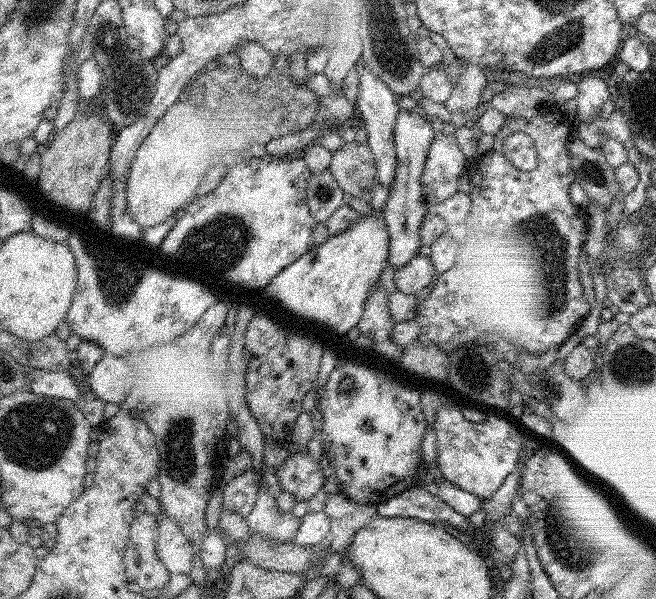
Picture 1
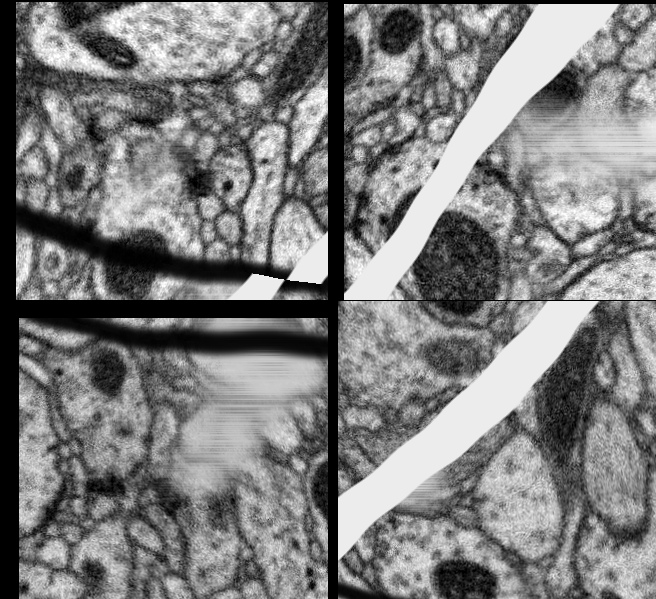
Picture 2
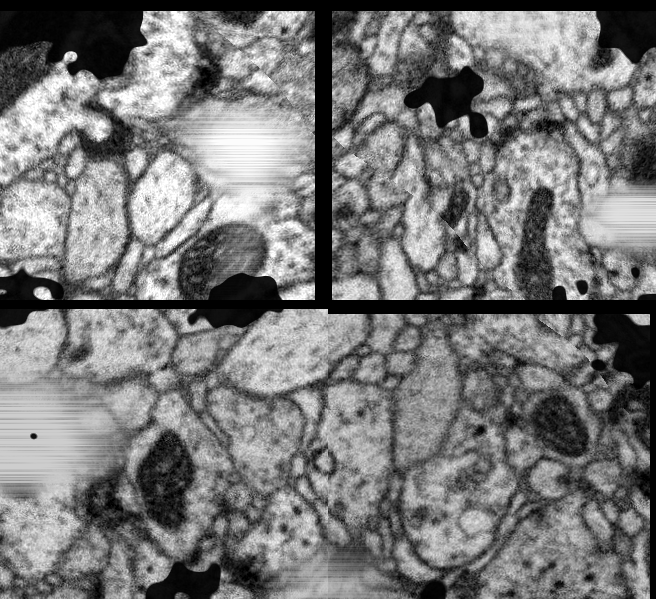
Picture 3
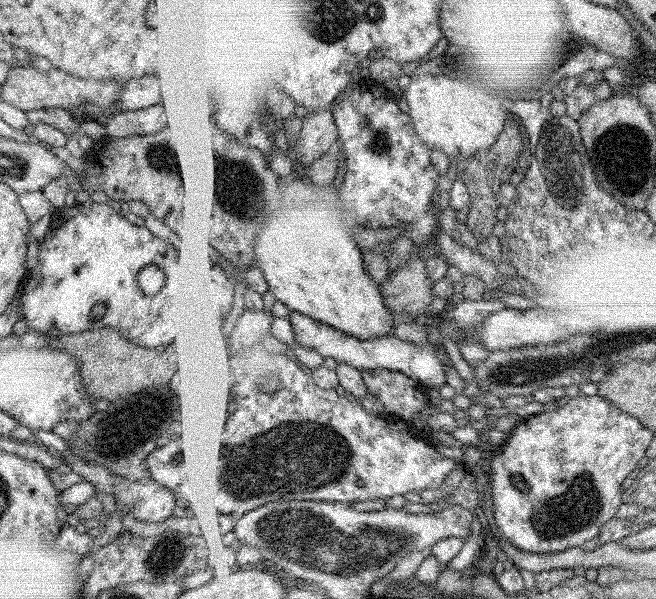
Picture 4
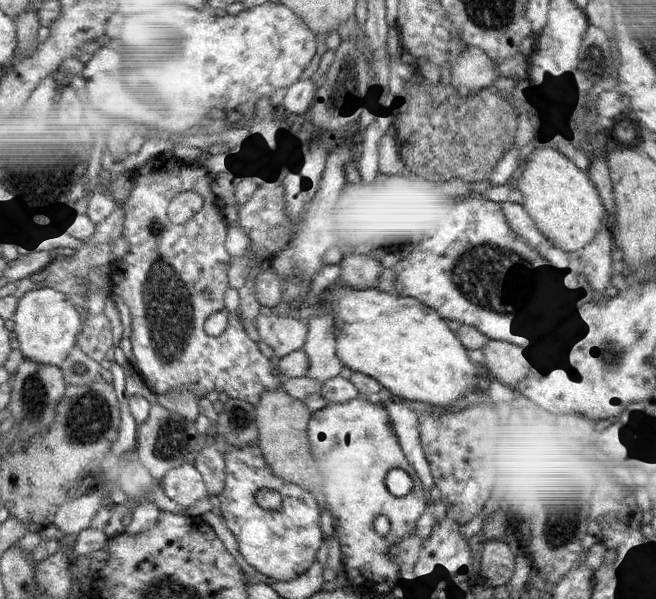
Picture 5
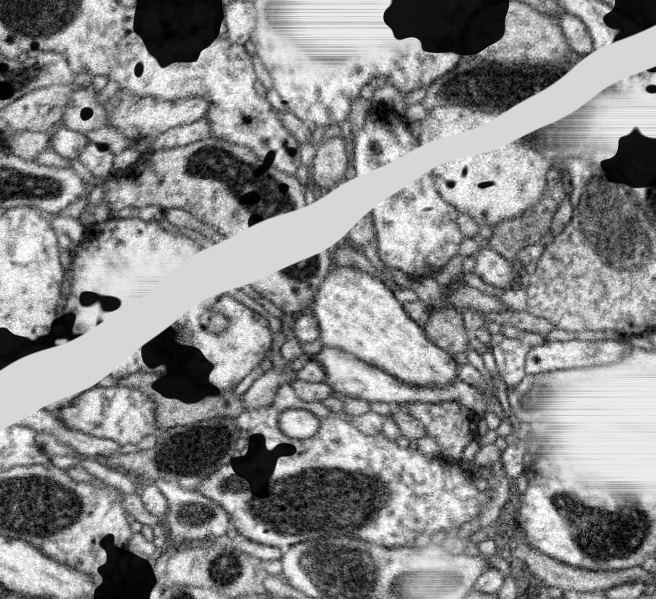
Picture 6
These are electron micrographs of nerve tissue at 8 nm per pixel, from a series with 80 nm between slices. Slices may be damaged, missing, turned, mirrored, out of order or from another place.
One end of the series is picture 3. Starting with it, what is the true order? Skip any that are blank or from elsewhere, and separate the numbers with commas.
3, 5, 1, 2, 4, 6

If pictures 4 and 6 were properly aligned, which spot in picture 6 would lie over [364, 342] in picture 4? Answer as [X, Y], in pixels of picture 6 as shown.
[423, 381]

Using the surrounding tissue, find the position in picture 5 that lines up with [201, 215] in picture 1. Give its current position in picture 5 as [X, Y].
[517, 248]

